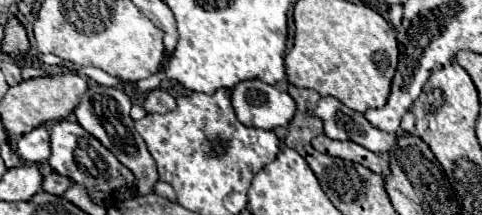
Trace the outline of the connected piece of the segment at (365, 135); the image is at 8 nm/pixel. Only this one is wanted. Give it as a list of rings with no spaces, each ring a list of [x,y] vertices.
[[[333,96],[321,98],[315,114],[323,120],[325,136],[333,140],[353,140],[375,154],[387,154],[397,144],[395,134],[377,130],[363,114],[347,108]]]

